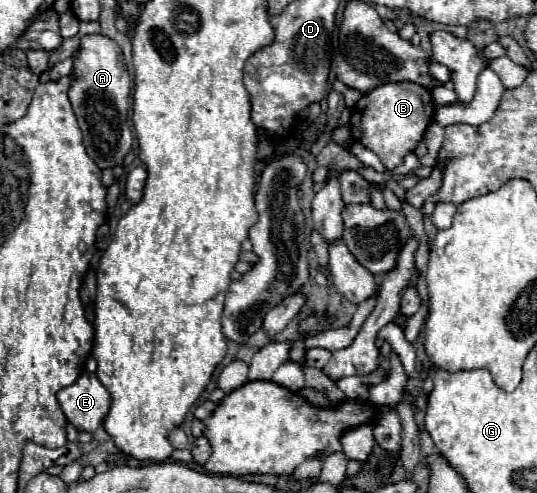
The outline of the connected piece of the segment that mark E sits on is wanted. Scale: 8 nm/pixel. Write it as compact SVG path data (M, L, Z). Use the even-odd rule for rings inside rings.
M81 373L79 379L69 385L69 387L63 387L59 393L57 393L57 401L67 417L67 421L71 425L77 427L77 431L87 431L87 433L93 433L105 419L109 407L111 407L111 395L109 391L101 385L101 381L97 379L95 373Z

